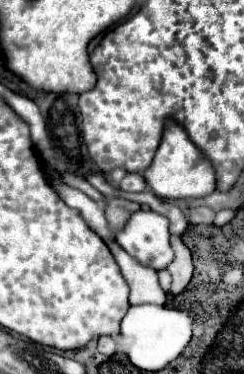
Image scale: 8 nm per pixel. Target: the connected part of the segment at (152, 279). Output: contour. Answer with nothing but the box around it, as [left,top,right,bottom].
[108,241,166,305]

